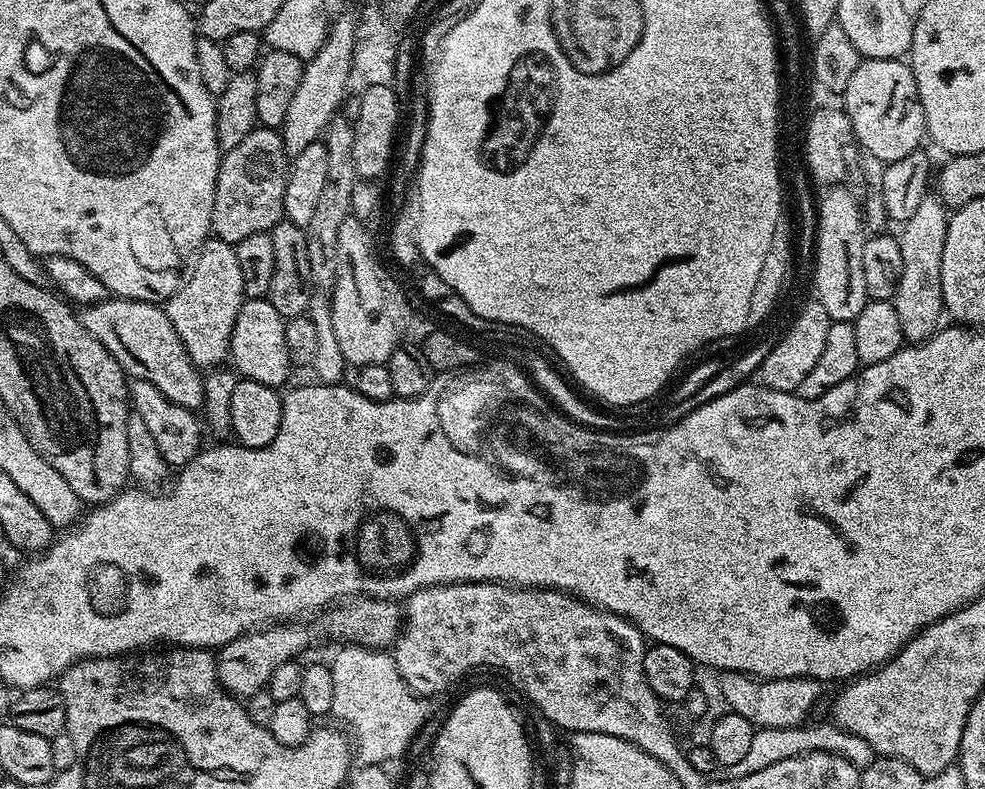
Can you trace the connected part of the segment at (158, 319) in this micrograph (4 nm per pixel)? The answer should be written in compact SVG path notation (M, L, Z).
M109 298L101 304L87 305L79 313L79 318L81 326L98 342L102 342L102 346L106 346L108 353L116 359L118 366L122 366L124 373L132 380L154 382L154 386L158 386L158 390L162 390L162 394L166 394L166 398L170 398L178 406L186 406L196 410L203 405L204 376L201 375L196 365L186 354L186 350L170 322L167 311L161 305L138 302L137 300Z

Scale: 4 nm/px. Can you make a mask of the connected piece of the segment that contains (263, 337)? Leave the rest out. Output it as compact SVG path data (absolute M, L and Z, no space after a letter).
M265 298L263 300L245 299L238 310L234 330L230 338L230 364L243 379L262 382L262 386L279 389L280 384L287 385L288 371L294 365L286 354L285 317L274 310L274 306Z

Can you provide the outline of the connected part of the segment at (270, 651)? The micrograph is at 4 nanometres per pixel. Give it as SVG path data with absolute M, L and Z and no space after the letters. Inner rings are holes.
M277 622L244 632L238 638L219 649L216 656L216 669L220 685L224 691L232 693L237 698L253 696L267 685L270 674L282 666L282 662L296 660L299 652L303 650L308 636L299 628L296 622Z

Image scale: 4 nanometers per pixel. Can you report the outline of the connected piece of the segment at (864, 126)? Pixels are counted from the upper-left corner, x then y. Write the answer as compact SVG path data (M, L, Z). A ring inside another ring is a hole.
M861 59L858 70L846 82L842 111L848 115L858 142L885 165L906 158L925 143L924 111L918 98L911 63L898 60Z

